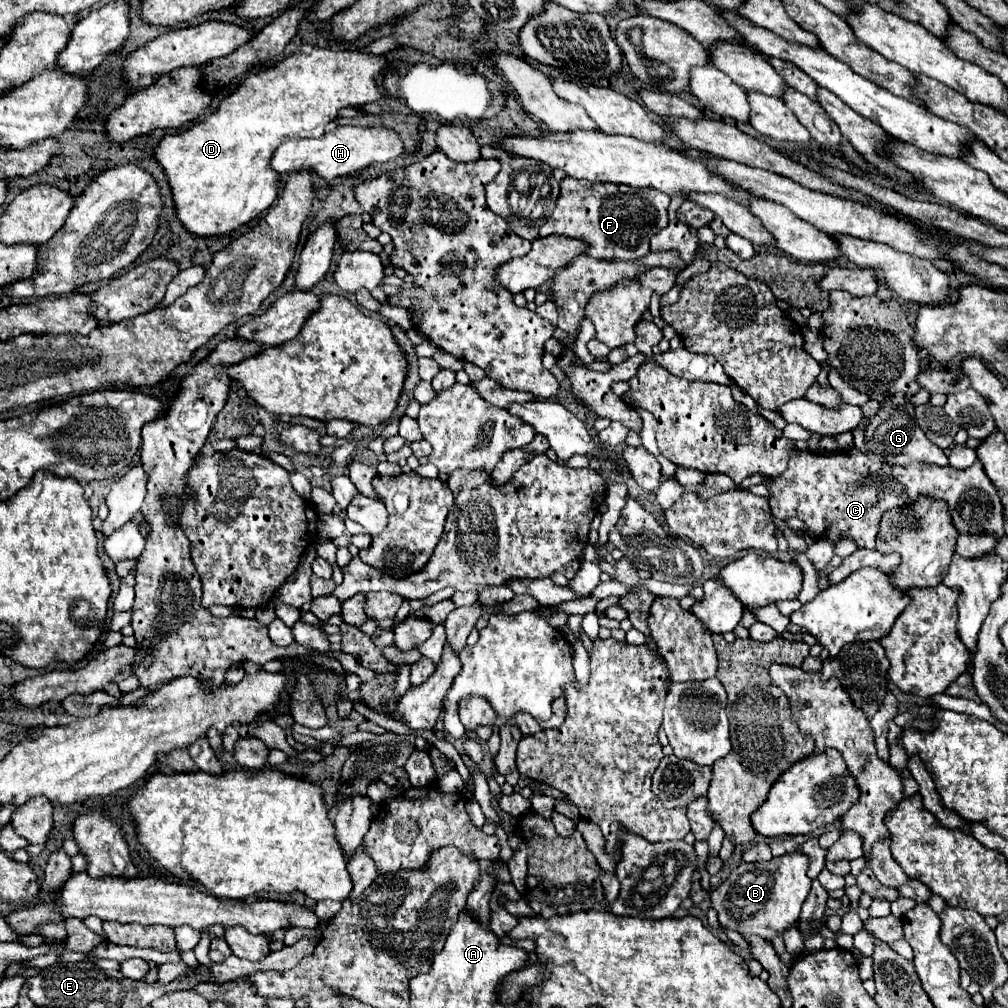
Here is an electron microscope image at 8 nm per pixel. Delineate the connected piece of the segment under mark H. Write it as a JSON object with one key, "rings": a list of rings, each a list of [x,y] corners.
{"rings":[[[338,126],[334,132],[326,132],[320,138],[304,138],[290,140],[276,148],[272,154],[272,170],[278,174],[284,172],[316,172],[324,180],[332,180],[338,176],[354,174],[366,168],[372,162],[388,162],[404,152],[404,144],[396,132],[390,128],[356,128],[356,126]]]}

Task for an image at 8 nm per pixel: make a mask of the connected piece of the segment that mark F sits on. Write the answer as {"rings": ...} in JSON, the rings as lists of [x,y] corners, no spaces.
{"rings":[[[564,178],[558,204],[540,234],[562,234],[590,244],[588,254],[600,260],[636,260],[650,250],[650,238],[668,224],[670,196],[654,188],[592,184]]]}

